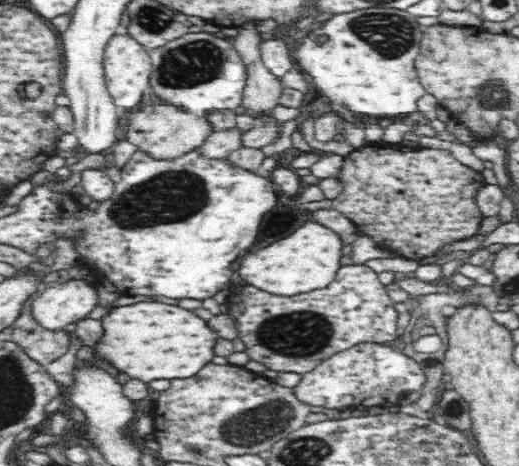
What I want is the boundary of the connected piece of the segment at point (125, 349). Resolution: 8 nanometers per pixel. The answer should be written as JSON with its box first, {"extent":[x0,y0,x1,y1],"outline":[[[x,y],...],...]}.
{"extent":[95,303,219,383],"outline":[[[135,303],[111,309],[103,319],[103,337],[95,343],[95,355],[111,363],[121,373],[143,383],[155,379],[187,379],[201,371],[215,355],[213,345],[219,339],[207,323],[177,305]]]}

